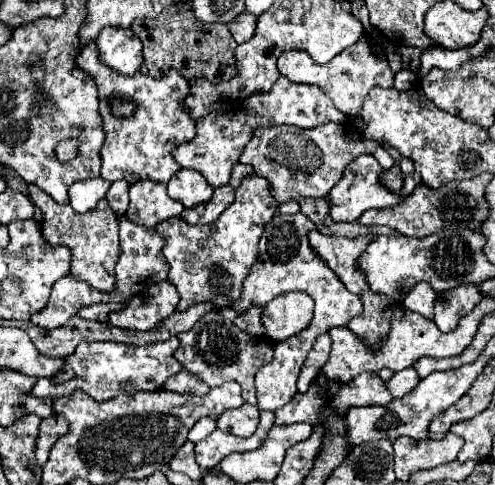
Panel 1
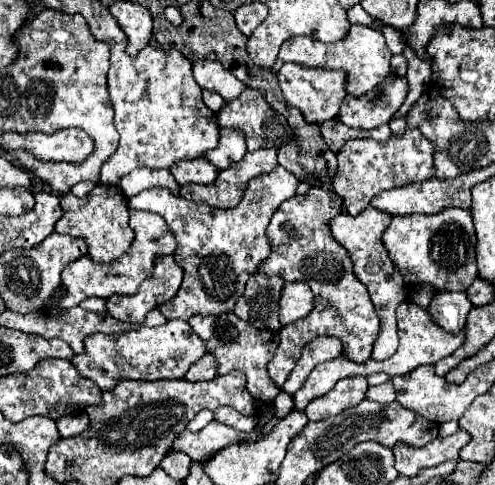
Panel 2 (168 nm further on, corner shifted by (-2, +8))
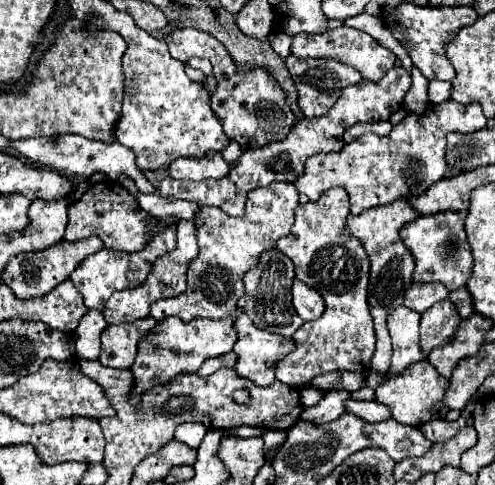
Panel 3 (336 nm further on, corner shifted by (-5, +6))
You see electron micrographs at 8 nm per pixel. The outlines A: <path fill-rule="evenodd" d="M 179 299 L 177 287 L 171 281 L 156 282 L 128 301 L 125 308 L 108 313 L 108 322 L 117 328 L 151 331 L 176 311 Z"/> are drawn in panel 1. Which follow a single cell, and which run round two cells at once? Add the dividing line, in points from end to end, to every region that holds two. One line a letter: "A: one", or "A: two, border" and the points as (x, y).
A: one

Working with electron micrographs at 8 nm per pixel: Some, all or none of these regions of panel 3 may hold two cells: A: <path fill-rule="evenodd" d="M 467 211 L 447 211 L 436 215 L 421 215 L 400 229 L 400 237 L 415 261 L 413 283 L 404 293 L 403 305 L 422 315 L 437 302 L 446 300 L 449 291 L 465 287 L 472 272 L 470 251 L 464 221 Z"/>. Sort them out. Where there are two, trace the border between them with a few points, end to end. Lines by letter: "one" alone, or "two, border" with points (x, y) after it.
A: two, border (413, 282), (439, 281), (449, 290)

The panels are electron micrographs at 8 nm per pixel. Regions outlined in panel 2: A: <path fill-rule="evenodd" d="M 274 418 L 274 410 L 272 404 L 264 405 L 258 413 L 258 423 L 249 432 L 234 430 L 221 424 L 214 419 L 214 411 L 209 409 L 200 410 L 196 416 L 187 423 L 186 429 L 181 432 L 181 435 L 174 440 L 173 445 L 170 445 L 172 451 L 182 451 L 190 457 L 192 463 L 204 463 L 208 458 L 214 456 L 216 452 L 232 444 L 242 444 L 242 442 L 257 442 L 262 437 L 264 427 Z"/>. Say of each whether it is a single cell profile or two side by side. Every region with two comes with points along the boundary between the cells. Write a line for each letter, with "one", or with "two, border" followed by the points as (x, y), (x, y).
A: two, border (213, 419), (198, 431), (193, 432), (186, 429)

